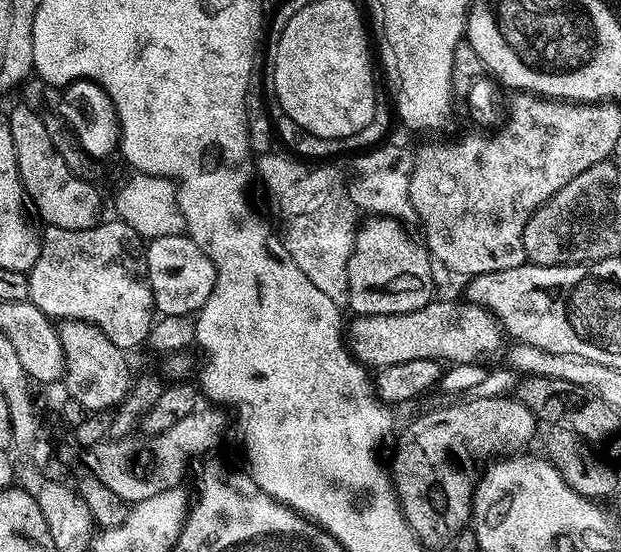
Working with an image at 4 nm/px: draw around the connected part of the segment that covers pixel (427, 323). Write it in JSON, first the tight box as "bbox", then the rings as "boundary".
{"bbox":[348,300,504,368],"boundary":[[[431,300],[427,306],[419,310],[413,310],[407,314],[385,314],[384,316],[366,316],[355,317],[354,323],[348,326],[348,344],[353,353],[359,358],[359,361],[370,368],[381,368],[383,366],[391,366],[392,364],[404,364],[404,360],[426,360],[428,358],[436,358],[446,364],[459,366],[460,364],[486,364],[489,358],[494,358],[502,350],[502,336],[504,337],[504,329],[501,322],[486,309],[485,306],[477,306],[476,303],[469,300],[461,300],[462,302],[438,302],[439,300]]]}

